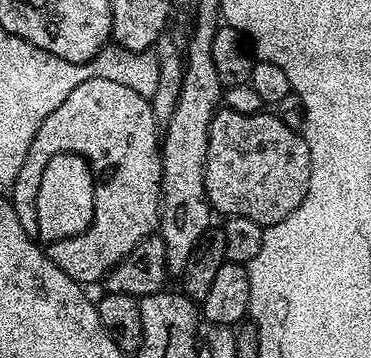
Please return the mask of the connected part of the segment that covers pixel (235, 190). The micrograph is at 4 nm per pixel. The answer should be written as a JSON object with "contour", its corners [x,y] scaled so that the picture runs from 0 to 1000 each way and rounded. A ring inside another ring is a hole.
{"contour":[[[601,296],[582,310],[574,341],[563,352],[563,374],[558,377],[558,439],[553,441],[553,542],[558,561],[569,570],[571,584],[582,595],[593,592],[593,606],[647,603],[650,609],[682,609],[682,620],[712,631],[728,631],[757,620],[768,609],[779,609],[779,598],[790,598],[790,587],[801,587],[801,575],[811,575],[811,564],[822,553],[822,542],[833,531],[833,497],[838,494],[838,422],[827,405],[825,388],[803,366],[782,360],[768,341],[752,335],[749,321],[725,318],[728,310],[687,313],[679,324],[671,318],[639,318],[639,307]]]}

